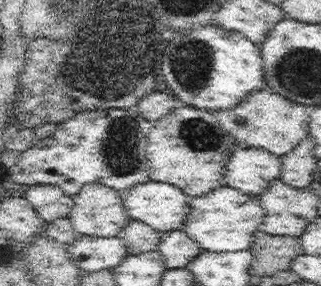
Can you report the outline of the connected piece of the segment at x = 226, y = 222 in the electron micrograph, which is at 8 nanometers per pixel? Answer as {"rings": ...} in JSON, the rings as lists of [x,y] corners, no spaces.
{"rings":[[[229,186],[191,198],[191,211],[184,231],[207,251],[231,253],[248,250],[255,243],[259,225],[265,218],[265,211],[257,199],[258,196],[247,195],[241,190],[235,191]]]}

